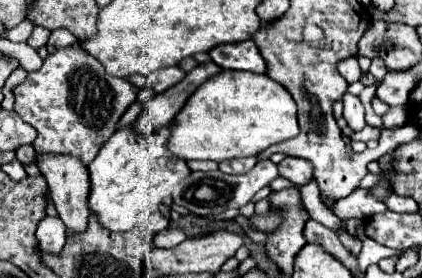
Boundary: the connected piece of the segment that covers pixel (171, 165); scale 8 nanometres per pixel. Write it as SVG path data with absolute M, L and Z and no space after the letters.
M175 123L161 127L151 137L133 133L133 125L113 133L113 137L101 147L95 161L87 167L91 173L89 209L99 215L103 227L111 231L129 231L135 227L135 215L145 205L157 207L165 197L171 195L173 187L183 181L191 171L187 163L169 153L167 141Z

